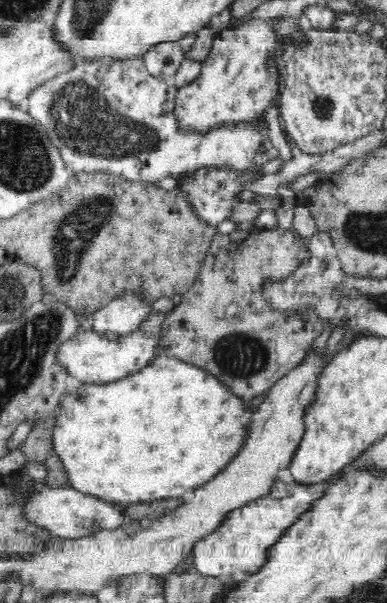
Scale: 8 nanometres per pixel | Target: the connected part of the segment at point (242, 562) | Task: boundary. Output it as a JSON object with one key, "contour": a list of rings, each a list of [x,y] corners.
{"contour":[[[277,479],[267,497],[229,512],[220,527],[201,538],[193,547],[191,563],[200,574],[225,579],[229,579],[236,571],[252,574],[258,572],[268,561],[269,550],[284,536],[288,526],[309,511],[316,499],[325,495],[328,484],[307,485],[295,482],[286,485]]]}

